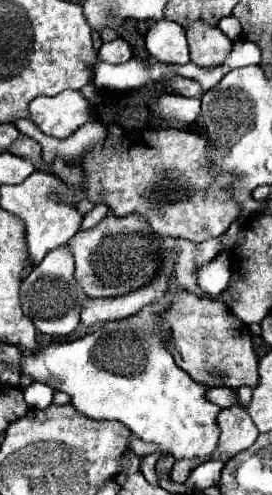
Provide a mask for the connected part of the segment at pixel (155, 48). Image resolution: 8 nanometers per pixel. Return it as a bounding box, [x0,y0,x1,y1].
[146,20,190,64]

